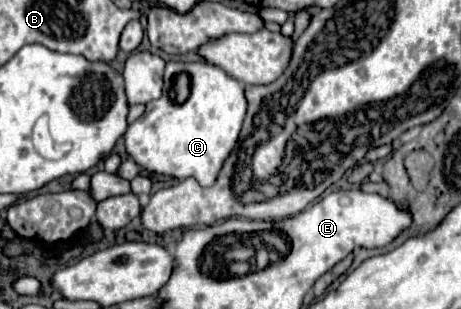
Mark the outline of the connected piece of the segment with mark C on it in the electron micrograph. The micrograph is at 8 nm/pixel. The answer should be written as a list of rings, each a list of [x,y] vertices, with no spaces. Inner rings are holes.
[[[167,62],[163,96],[147,104],[143,116],[127,128],[125,146],[129,156],[149,172],[177,180],[193,176],[199,184],[211,186],[239,140],[245,112],[243,84],[219,66],[209,62]],[[177,76],[189,76],[187,94],[177,92]]]

